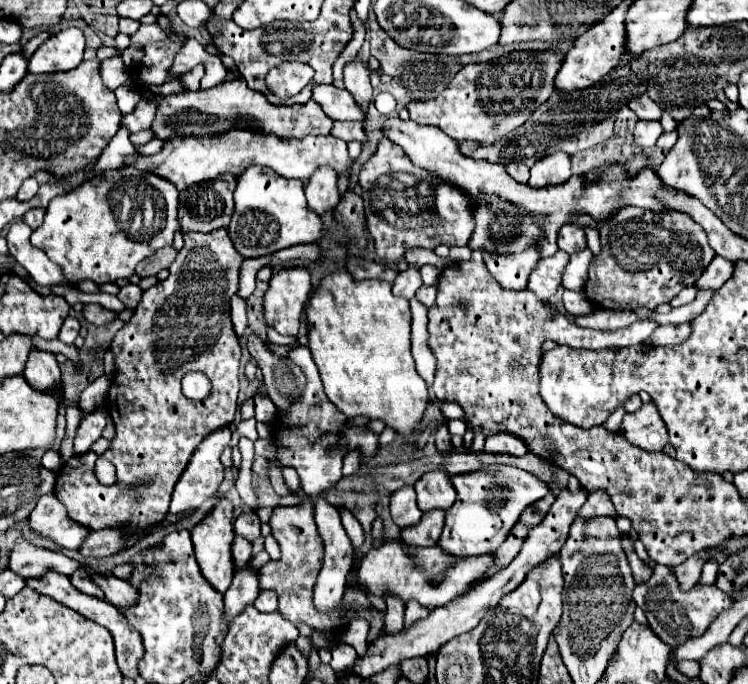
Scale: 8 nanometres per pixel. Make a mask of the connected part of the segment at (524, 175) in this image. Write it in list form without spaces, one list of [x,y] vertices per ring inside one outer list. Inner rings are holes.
[[[510,162],[510,164],[506,164],[506,172],[508,172],[510,178],[514,178],[516,182],[522,182],[522,184],[526,184],[526,182],[528,182],[528,176],[530,176],[530,168],[526,168],[526,166],[520,164],[520,162]]]

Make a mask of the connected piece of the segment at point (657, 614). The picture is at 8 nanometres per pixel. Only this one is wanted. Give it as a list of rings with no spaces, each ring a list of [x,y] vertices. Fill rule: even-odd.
[[[660,564],[654,566],[650,580],[636,584],[634,602],[644,610],[654,634],[674,648],[680,646],[682,642],[686,642],[688,638],[702,636],[706,632],[706,628],[714,622],[714,618],[722,610],[730,608],[730,604],[732,604],[730,596],[726,596],[726,592],[722,592],[714,586],[696,584],[690,592],[680,590],[680,584],[678,584],[672,568],[660,566]]]

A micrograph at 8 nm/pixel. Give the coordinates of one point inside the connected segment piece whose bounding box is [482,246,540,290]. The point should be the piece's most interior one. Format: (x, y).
(510, 271)

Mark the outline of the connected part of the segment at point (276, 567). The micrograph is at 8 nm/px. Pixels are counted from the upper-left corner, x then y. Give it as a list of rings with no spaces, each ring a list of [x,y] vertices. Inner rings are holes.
[[[308,498],[296,506],[278,506],[270,518],[270,526],[272,526],[272,536],[278,540],[278,544],[282,548],[282,558],[278,562],[270,560],[268,564],[262,566],[260,588],[278,592],[278,598],[280,598],[278,612],[286,620],[290,620],[294,624],[306,622],[314,630],[324,630],[324,632],[334,634],[334,632],[344,630],[350,620],[364,618],[370,624],[368,642],[374,642],[376,638],[380,638],[380,634],[384,634],[384,614],[378,612],[376,608],[356,608],[354,610],[352,606],[338,602],[334,606],[332,614],[322,614],[316,610],[312,592],[314,592],[316,578],[324,564],[324,544],[322,544],[322,538],[318,534],[316,522],[314,522],[314,504]],[[344,610],[346,610],[346,614],[344,614]]]

